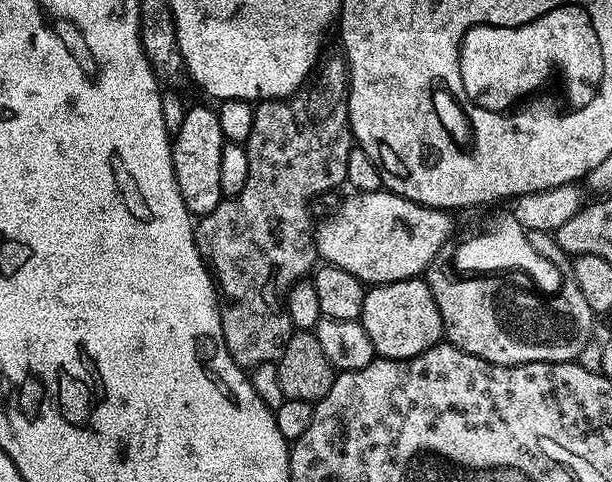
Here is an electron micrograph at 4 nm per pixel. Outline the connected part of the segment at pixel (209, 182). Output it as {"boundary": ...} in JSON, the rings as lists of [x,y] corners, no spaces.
{"boundary":[[[190,107],[183,118],[183,126],[179,126],[172,137],[175,182],[179,186],[179,194],[183,194],[183,202],[190,216],[194,218],[211,214],[211,210],[221,204],[219,158],[226,142],[223,130],[219,130],[219,118],[212,107]]]}

